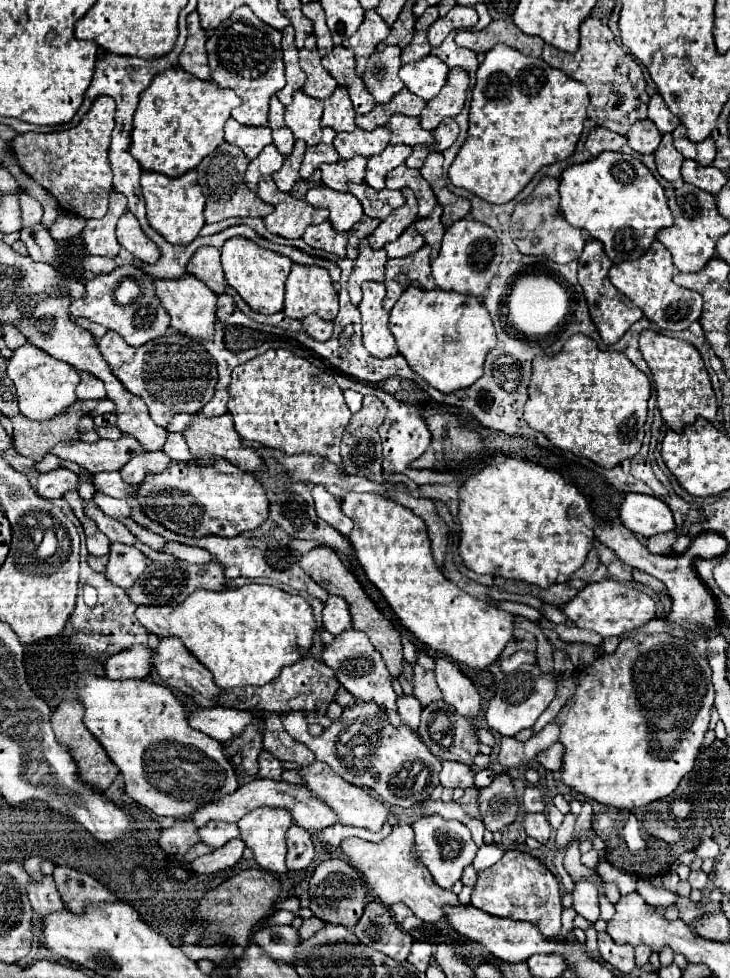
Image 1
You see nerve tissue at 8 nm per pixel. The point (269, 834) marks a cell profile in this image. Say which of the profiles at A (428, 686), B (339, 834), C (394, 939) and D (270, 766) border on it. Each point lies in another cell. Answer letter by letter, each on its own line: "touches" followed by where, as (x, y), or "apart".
A: apart
B: apart
C: apart
D: apart

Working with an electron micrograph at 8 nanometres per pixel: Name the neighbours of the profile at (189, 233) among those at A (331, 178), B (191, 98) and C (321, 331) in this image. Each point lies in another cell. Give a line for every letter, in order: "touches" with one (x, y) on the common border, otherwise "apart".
A: apart
B: touches (166, 174)
C: apart

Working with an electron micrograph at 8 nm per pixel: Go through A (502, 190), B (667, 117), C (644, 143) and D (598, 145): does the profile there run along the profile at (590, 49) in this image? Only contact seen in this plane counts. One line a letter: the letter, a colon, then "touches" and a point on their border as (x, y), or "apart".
A: touches (569, 76)
B: touches (647, 107)
C: touches (634, 122)
D: touches (612, 130)

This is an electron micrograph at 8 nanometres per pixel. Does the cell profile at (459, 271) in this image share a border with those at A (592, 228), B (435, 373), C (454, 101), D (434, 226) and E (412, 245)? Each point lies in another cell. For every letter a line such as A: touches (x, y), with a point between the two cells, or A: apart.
A: apart
B: touches (455, 291)
C: apart
D: touches (440, 245)
E: apart

